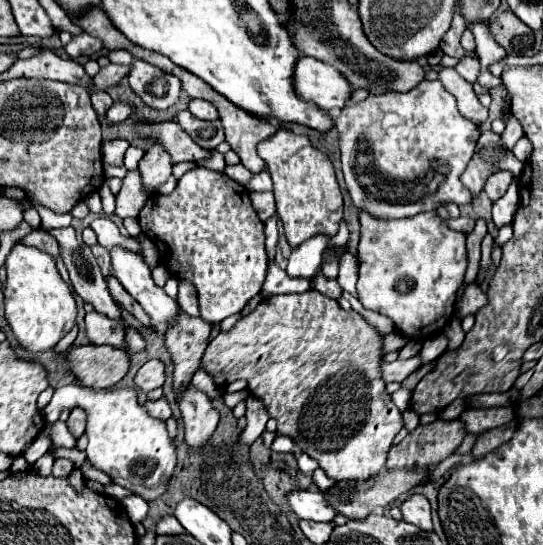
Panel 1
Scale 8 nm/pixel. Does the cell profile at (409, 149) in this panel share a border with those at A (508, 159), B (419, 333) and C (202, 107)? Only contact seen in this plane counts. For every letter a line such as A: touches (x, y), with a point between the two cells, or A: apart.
A: touches (466, 167)
B: touches (395, 218)
C: apart

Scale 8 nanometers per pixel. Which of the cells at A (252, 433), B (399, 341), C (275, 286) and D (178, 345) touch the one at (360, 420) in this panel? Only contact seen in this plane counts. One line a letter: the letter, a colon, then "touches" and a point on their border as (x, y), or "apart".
A: touches (262, 402)
B: touches (382, 346)
C: touches (287, 293)
D: touches (203, 354)

